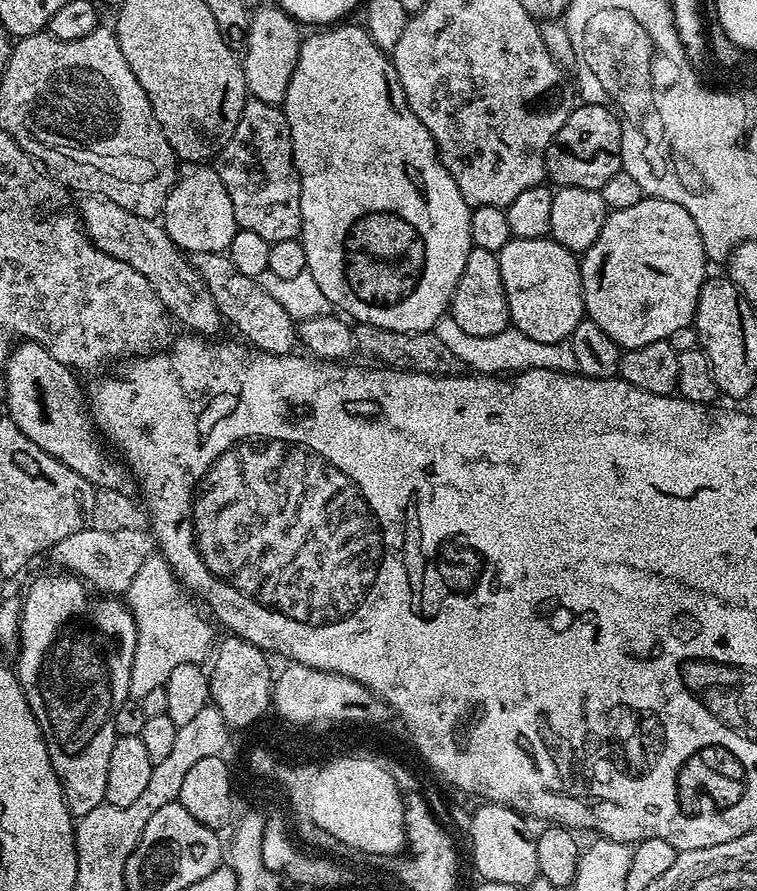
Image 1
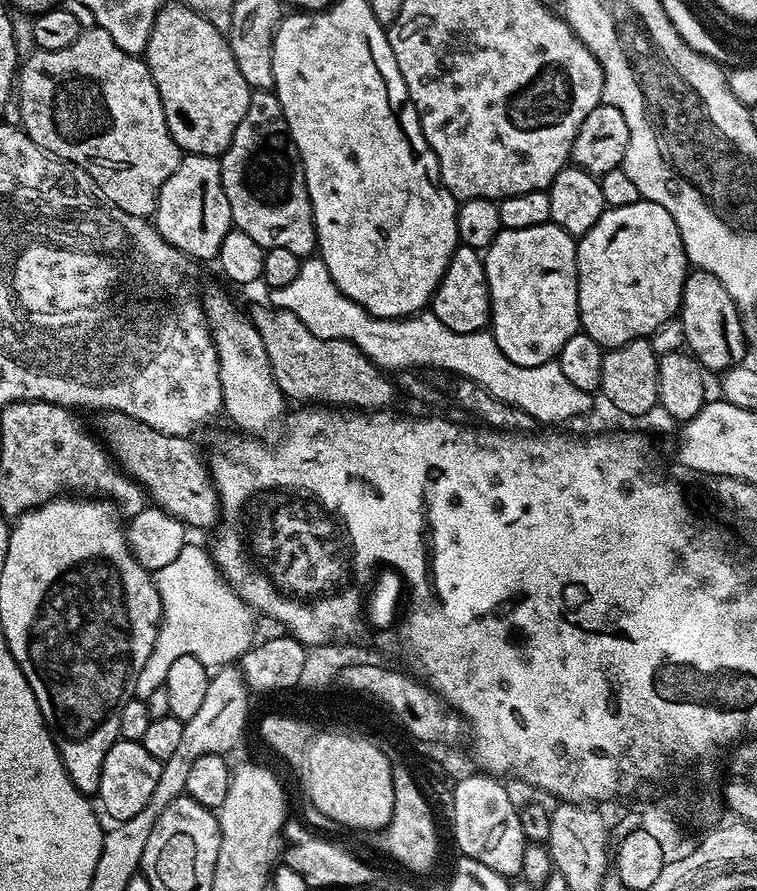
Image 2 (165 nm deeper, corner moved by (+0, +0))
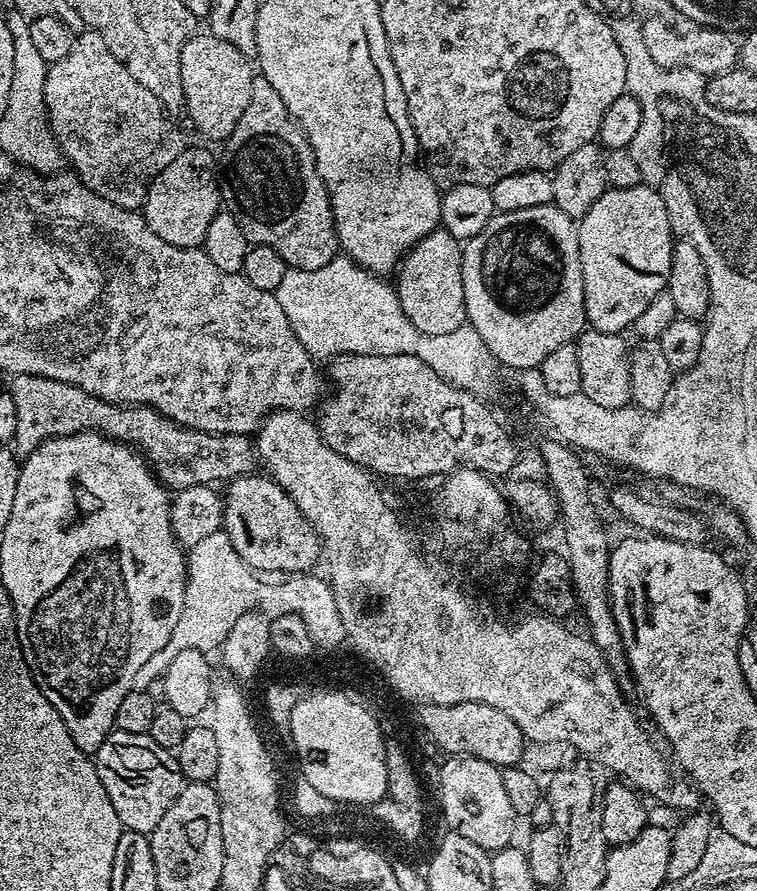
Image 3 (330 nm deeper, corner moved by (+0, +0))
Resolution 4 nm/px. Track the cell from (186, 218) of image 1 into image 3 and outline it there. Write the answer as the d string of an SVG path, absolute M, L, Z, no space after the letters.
M185 147L180 157L148 184L142 215L148 228L154 230L158 238L179 248L195 248L203 245L206 230L221 204L218 168L212 165L211 154L204 148Z

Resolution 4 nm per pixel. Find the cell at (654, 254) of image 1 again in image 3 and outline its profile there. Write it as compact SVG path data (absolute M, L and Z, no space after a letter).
M652 186L606 190L579 221L578 231L580 265L584 279L584 315L587 323L597 332L623 333L623 328L631 329L642 310L650 306L650 298L665 291L668 286L674 233L668 222L664 200Z

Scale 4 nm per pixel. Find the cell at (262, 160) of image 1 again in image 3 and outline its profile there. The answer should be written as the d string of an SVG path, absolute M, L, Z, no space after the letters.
M263 74L253 75L250 106L246 106L242 118L238 118L234 134L230 134L230 138L223 141L222 148L224 168L222 164L222 171L218 176L220 199L223 207L242 226L249 245L265 244L278 250L289 268L313 272L329 264L338 255L338 241L328 187L318 174L312 148L300 131L300 125L292 119L282 98L278 98L278 90L270 86Z

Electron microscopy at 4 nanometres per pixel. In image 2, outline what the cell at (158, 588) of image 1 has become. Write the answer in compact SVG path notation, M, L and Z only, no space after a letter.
M185 543L183 550L168 566L162 566L154 573L154 579L160 595L160 622L150 658L146 658L146 666L142 666L136 679L135 695L143 701L155 689L164 686L174 658L193 656L215 670L239 661L254 643L253 609L224 579L207 547Z

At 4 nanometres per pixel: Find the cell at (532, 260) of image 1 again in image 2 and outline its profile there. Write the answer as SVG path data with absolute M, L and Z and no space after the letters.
M551 222L538 226L526 226L525 228L506 228L501 230L494 238L494 242L483 253L484 273L488 283L488 297L492 303L490 317L490 331L492 337L498 342L498 346L516 364L547 364L559 357L562 346L575 334L581 331L580 307L578 306L578 274L576 273L576 245L577 241L566 230L562 230Z

